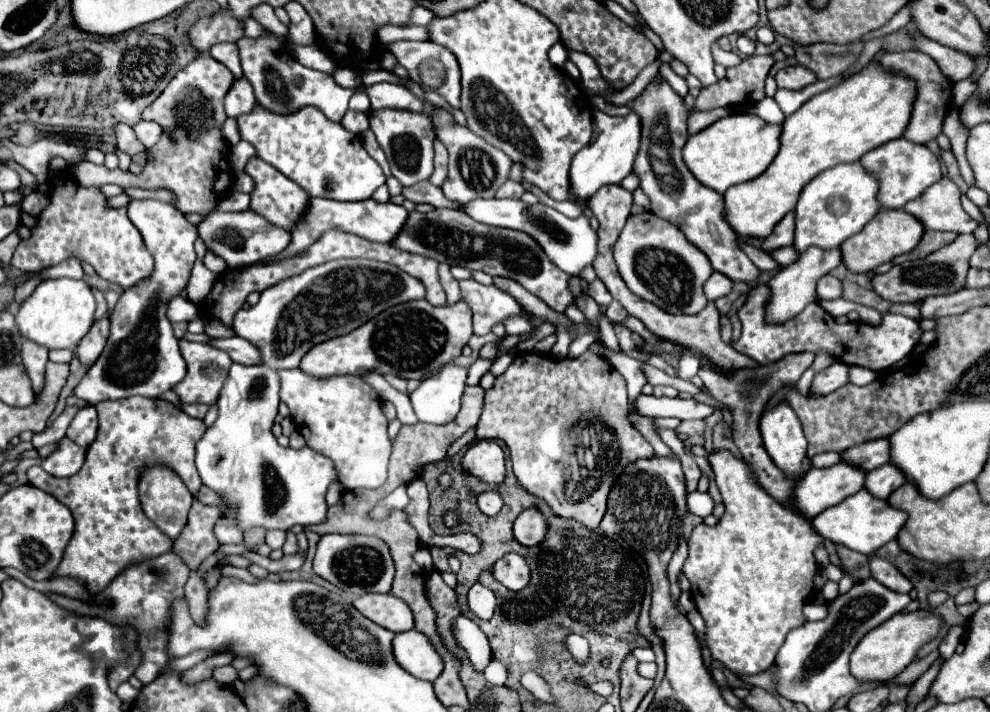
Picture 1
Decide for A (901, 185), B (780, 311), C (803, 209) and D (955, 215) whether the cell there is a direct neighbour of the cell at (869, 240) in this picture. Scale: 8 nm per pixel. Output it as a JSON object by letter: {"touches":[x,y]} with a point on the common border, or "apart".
{"A":{"touches":[892,208]},"B":{"touches":[841,254]},"C":{"touches":[862,229]},"D":{"touches":[915,217]}}

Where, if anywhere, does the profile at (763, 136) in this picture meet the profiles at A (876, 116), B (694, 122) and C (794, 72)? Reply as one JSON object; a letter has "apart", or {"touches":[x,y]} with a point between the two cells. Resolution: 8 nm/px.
{"A":{"touches":[765,168]},"B":{"touches":[712,123]},"C":"apart"}

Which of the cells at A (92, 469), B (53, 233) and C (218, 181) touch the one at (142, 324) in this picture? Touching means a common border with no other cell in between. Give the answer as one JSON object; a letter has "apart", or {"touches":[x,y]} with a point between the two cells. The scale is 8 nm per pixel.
{"A":{"touches":[141,396]},"B":{"touches":[145,247]},"C":{"touches":[176,209]}}

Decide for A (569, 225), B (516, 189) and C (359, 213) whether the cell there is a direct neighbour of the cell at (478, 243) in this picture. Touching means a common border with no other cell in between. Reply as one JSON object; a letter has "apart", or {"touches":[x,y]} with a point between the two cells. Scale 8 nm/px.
{"A":{"touches":[521,231]},"B":"apart","C":{"touches":[402,228]}}

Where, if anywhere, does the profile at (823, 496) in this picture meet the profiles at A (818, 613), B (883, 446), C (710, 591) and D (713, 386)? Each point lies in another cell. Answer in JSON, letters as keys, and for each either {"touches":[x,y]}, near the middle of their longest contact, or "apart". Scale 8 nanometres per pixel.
{"A":"apart","B":{"touches":[854,465]},"C":{"touches":[797,512]},"D":{"touches":[793,494]}}

